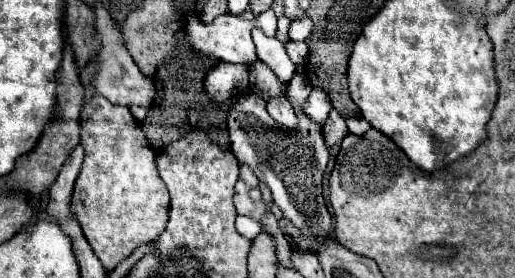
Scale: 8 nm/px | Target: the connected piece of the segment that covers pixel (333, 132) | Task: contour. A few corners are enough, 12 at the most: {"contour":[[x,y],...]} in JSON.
{"contour":[[336,109],[322,125],[328,147],[348,135],[346,119]]}

